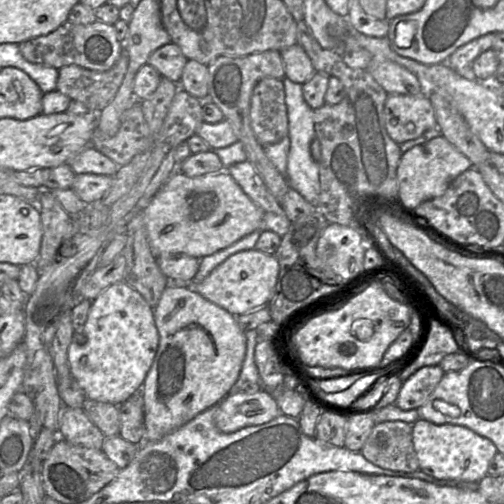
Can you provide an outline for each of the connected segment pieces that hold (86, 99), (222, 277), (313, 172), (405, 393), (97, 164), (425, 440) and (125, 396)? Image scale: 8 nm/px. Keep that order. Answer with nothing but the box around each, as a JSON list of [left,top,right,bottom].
[[57,50,128,111],[183,249,279,316],[284,77,320,207],[395,365,444,410],[66,144,119,176],[412,419,497,482],[68,281,158,405]]

